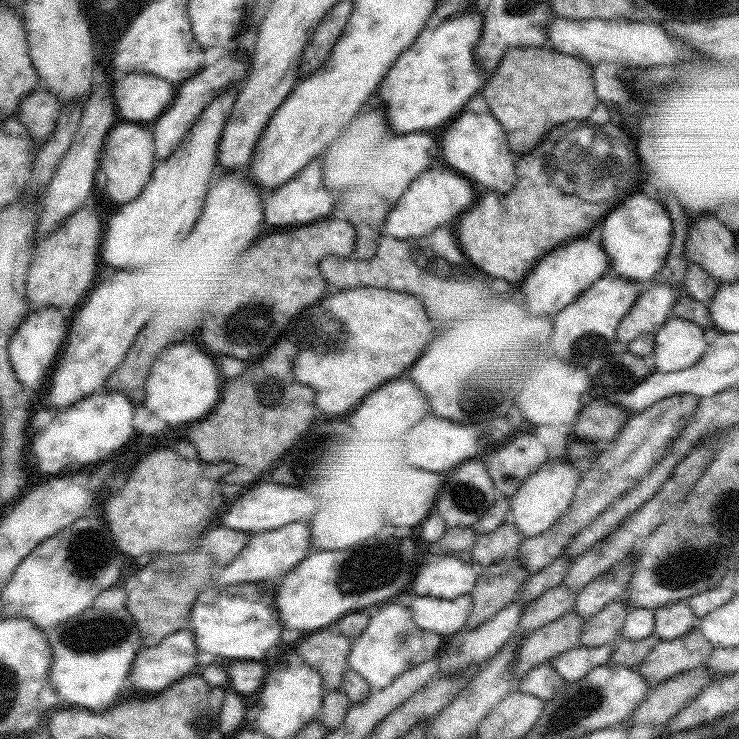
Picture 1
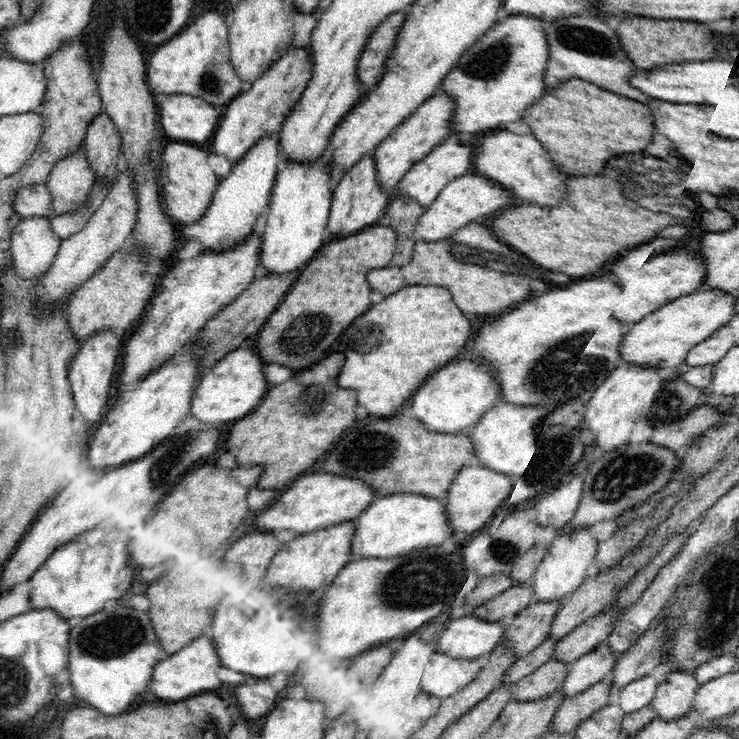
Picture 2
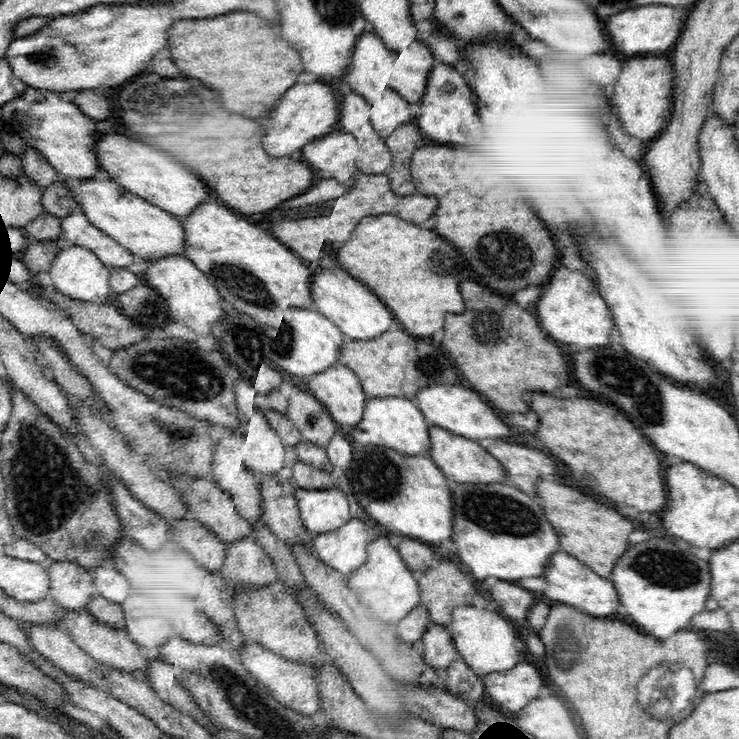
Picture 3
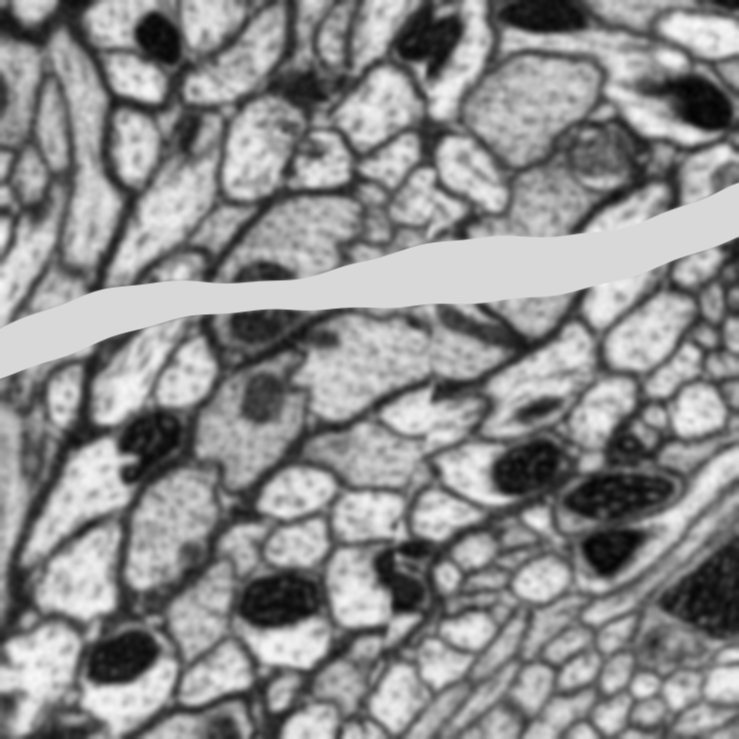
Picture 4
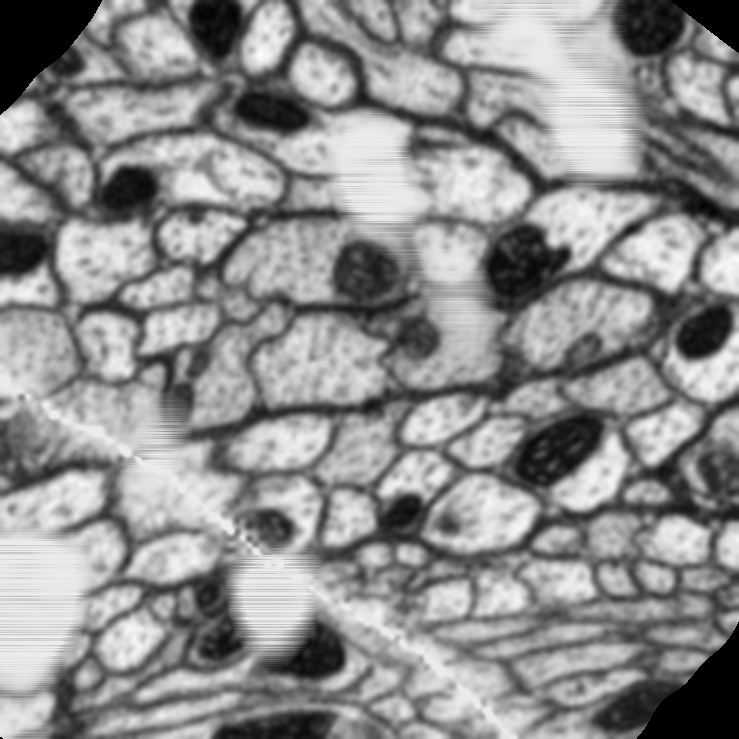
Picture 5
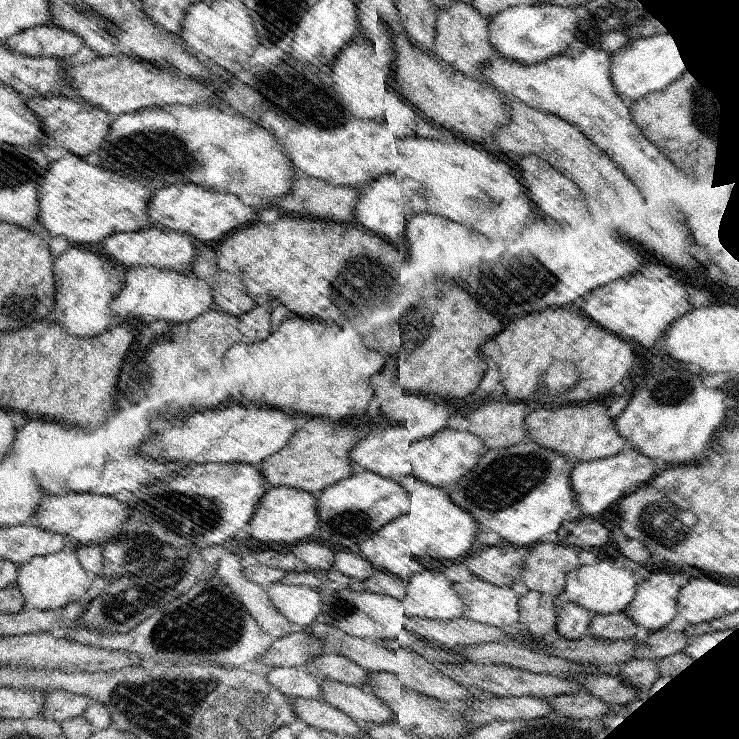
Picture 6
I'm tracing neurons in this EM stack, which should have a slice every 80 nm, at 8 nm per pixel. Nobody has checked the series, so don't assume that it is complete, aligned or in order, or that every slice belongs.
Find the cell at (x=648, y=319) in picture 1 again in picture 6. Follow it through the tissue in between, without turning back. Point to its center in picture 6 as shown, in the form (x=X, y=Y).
(x=18, y=544)

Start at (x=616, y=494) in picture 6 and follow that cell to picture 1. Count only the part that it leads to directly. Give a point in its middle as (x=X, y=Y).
(x=154, y=668)

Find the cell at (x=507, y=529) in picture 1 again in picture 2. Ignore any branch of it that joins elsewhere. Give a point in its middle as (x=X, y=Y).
(x=509, y=604)

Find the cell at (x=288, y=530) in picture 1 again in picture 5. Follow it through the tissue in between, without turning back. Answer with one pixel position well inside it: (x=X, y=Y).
(x=491, y=443)

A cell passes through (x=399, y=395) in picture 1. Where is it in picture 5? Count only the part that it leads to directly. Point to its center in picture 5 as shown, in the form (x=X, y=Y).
(x=291, y=442)

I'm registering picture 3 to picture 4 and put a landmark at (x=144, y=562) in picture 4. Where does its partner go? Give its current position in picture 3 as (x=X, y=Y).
(x=637, y=494)

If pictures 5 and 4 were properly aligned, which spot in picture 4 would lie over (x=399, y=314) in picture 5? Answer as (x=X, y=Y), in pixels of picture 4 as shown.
(x=266, y=371)

